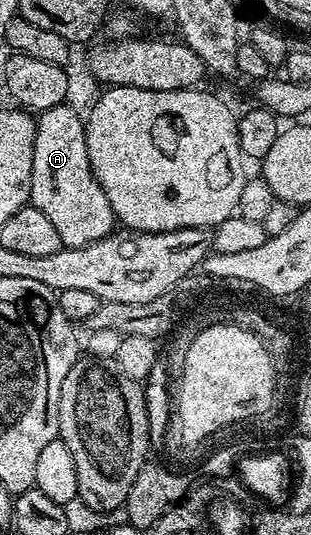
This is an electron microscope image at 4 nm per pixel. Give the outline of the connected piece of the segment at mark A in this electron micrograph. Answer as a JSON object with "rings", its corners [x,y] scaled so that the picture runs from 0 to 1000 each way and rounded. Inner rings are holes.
{"rings":[[[212,193],[122,211],[93,381],[170,415],[209,464],[286,460],[373,432],[370,394],[350,385],[350,370],[338,370],[338,355],[325,355],[286,303],[270,219]]]}

